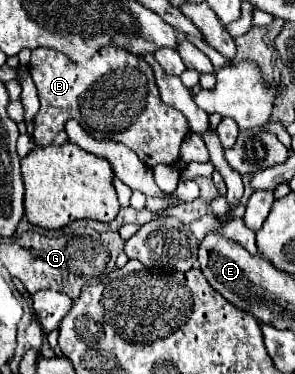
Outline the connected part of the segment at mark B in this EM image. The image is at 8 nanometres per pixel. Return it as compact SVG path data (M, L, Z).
M107 47L99 49L89 61L75 63L71 61L65 53L59 53L55 49L33 49L31 53L31 63L29 63L29 73L35 81L41 109L35 115L35 133L33 141L37 145L63 145L69 141L65 132L65 123L67 119L77 119L83 129L87 129L95 139L113 139L129 149L133 149L139 159L147 167L155 167L159 163L173 165L179 159L179 147L183 139L191 133L191 127L187 125L187 119L183 113L179 113L175 107L165 105L159 99L159 91L155 85L155 77L151 67L143 61L143 57L135 57L123 49Z

